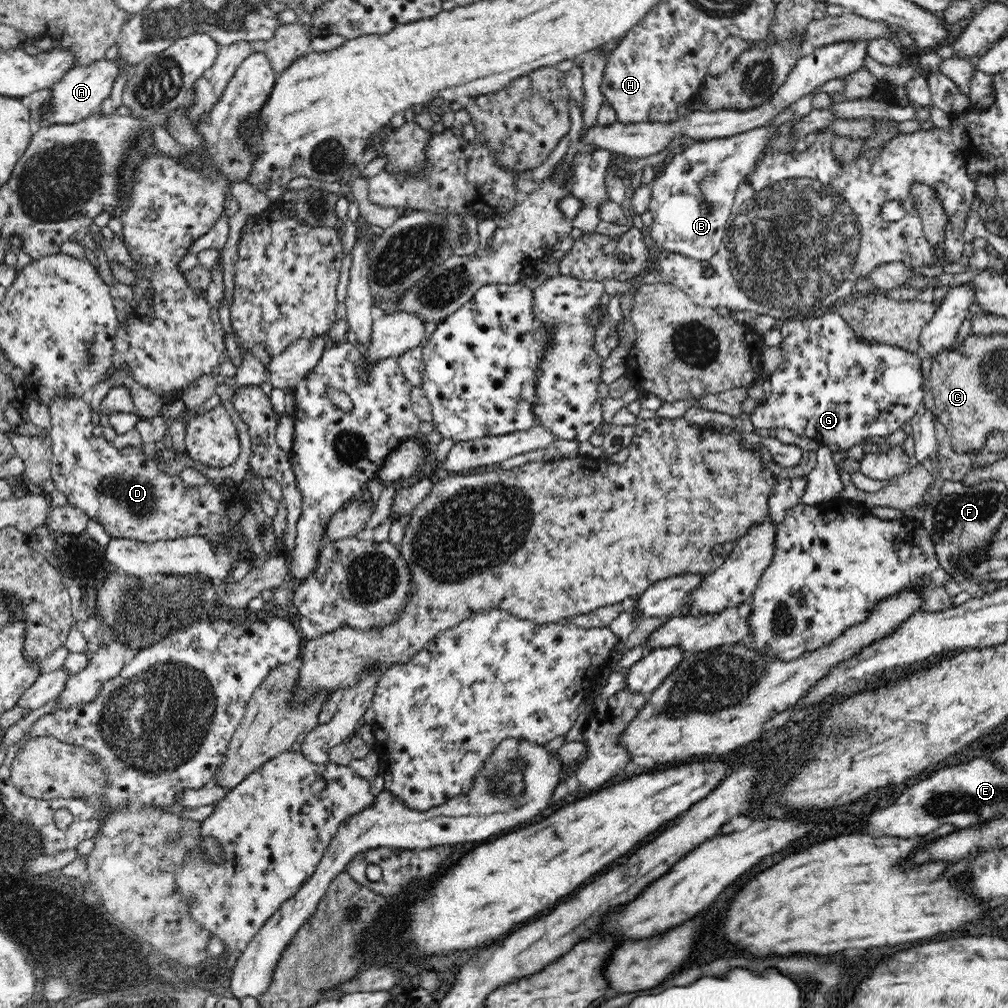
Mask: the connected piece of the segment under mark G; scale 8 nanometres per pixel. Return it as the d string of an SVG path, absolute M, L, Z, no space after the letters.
M834 310L824 312L821 317L811 315L805 321L781 318L786 321L780 330L783 339L784 359L770 375L772 392L763 402L747 411L749 420L755 428L788 428L796 435L824 442L830 446L859 448L864 440L874 437L888 437L908 422L923 405L924 375L921 360L925 354L910 352L888 344L869 344L863 342L852 328Z

